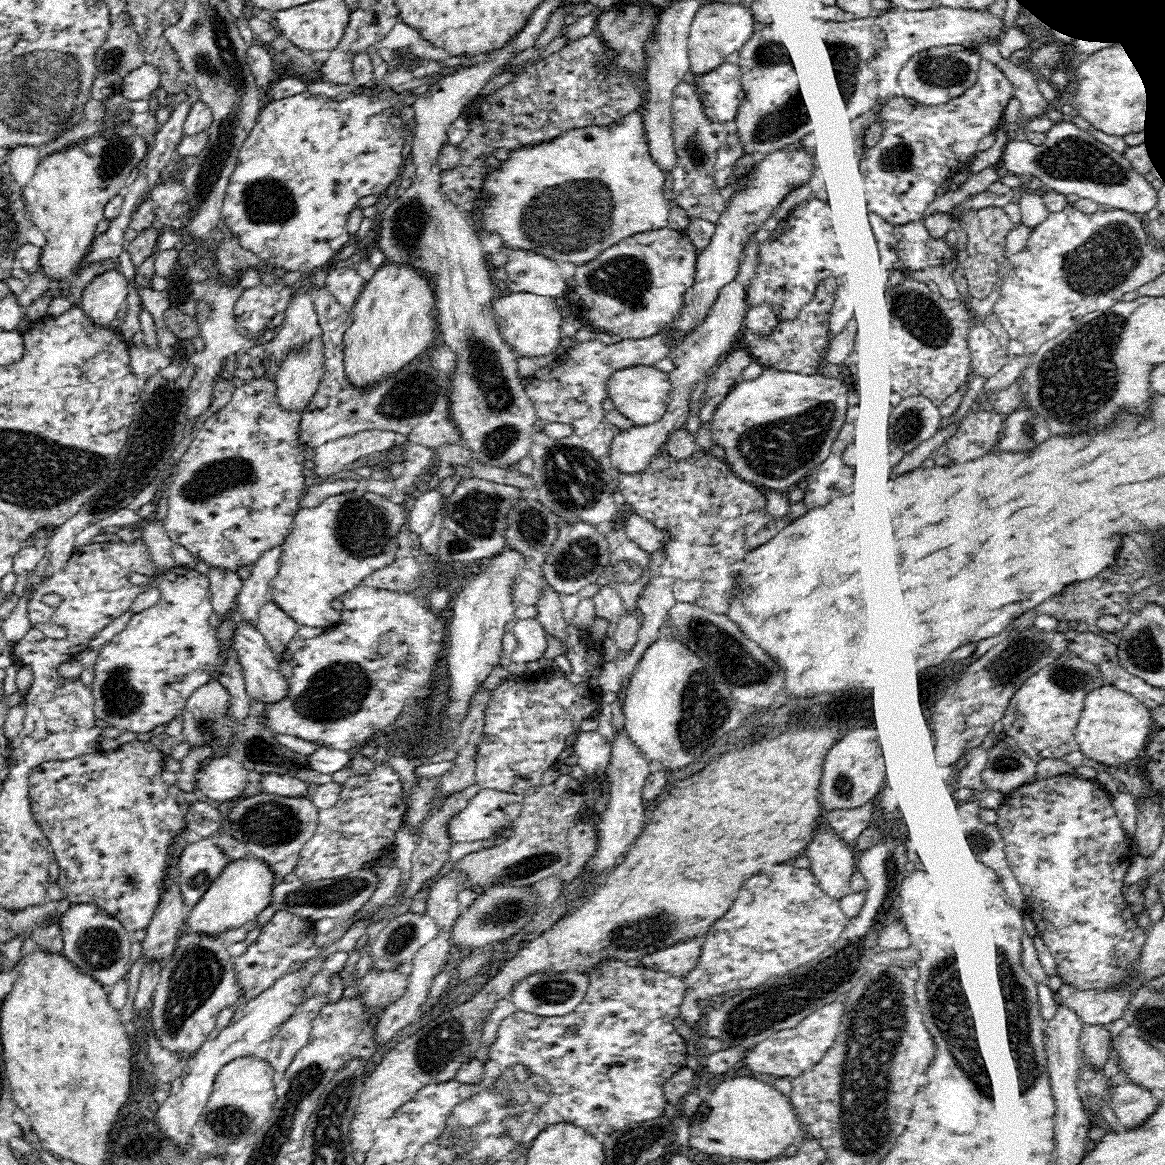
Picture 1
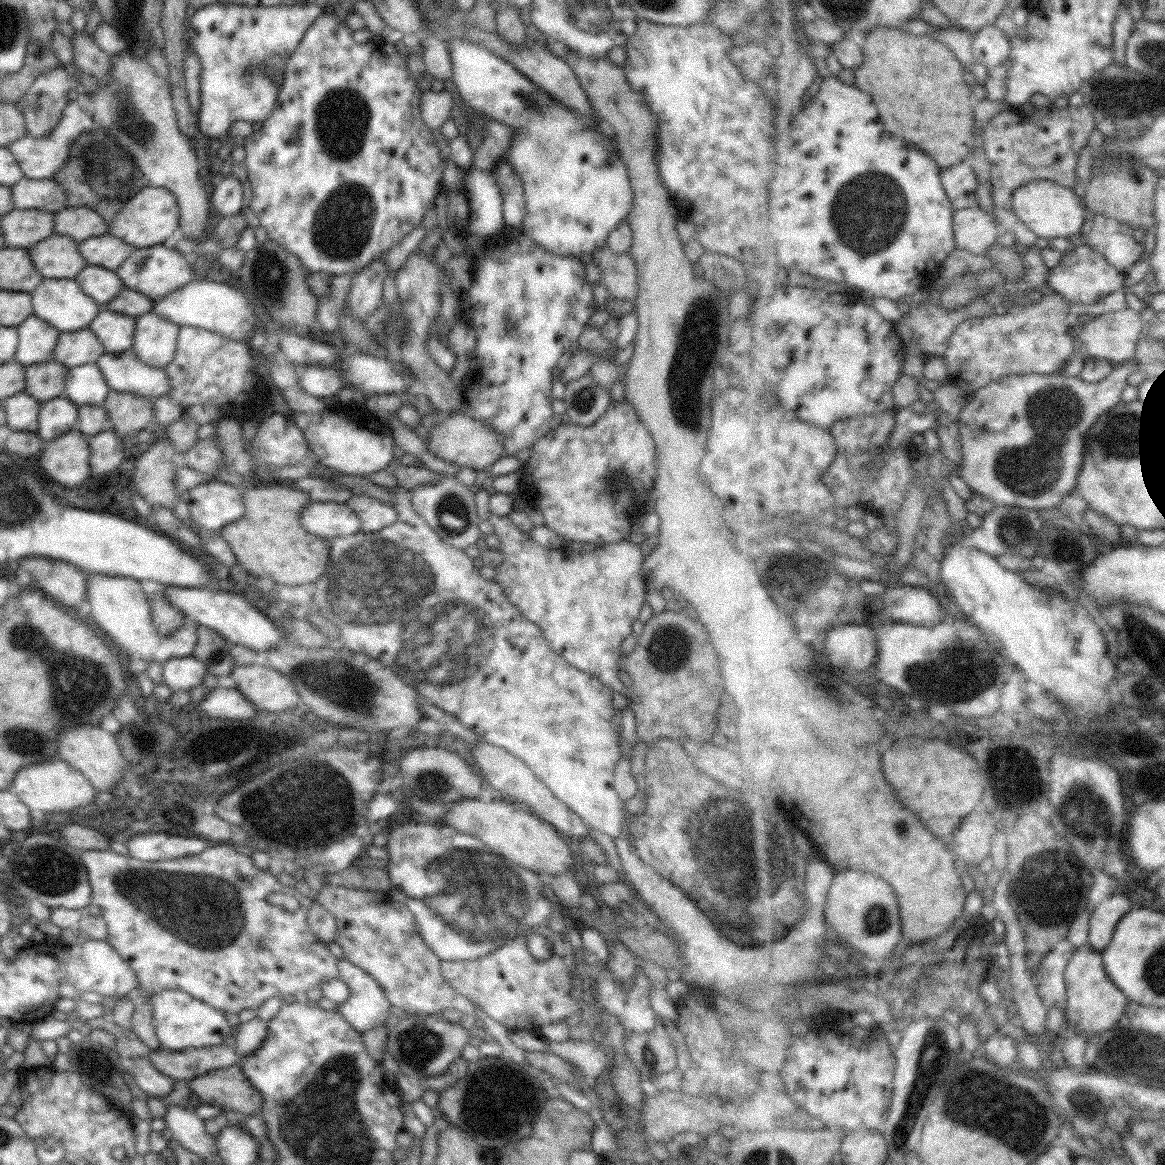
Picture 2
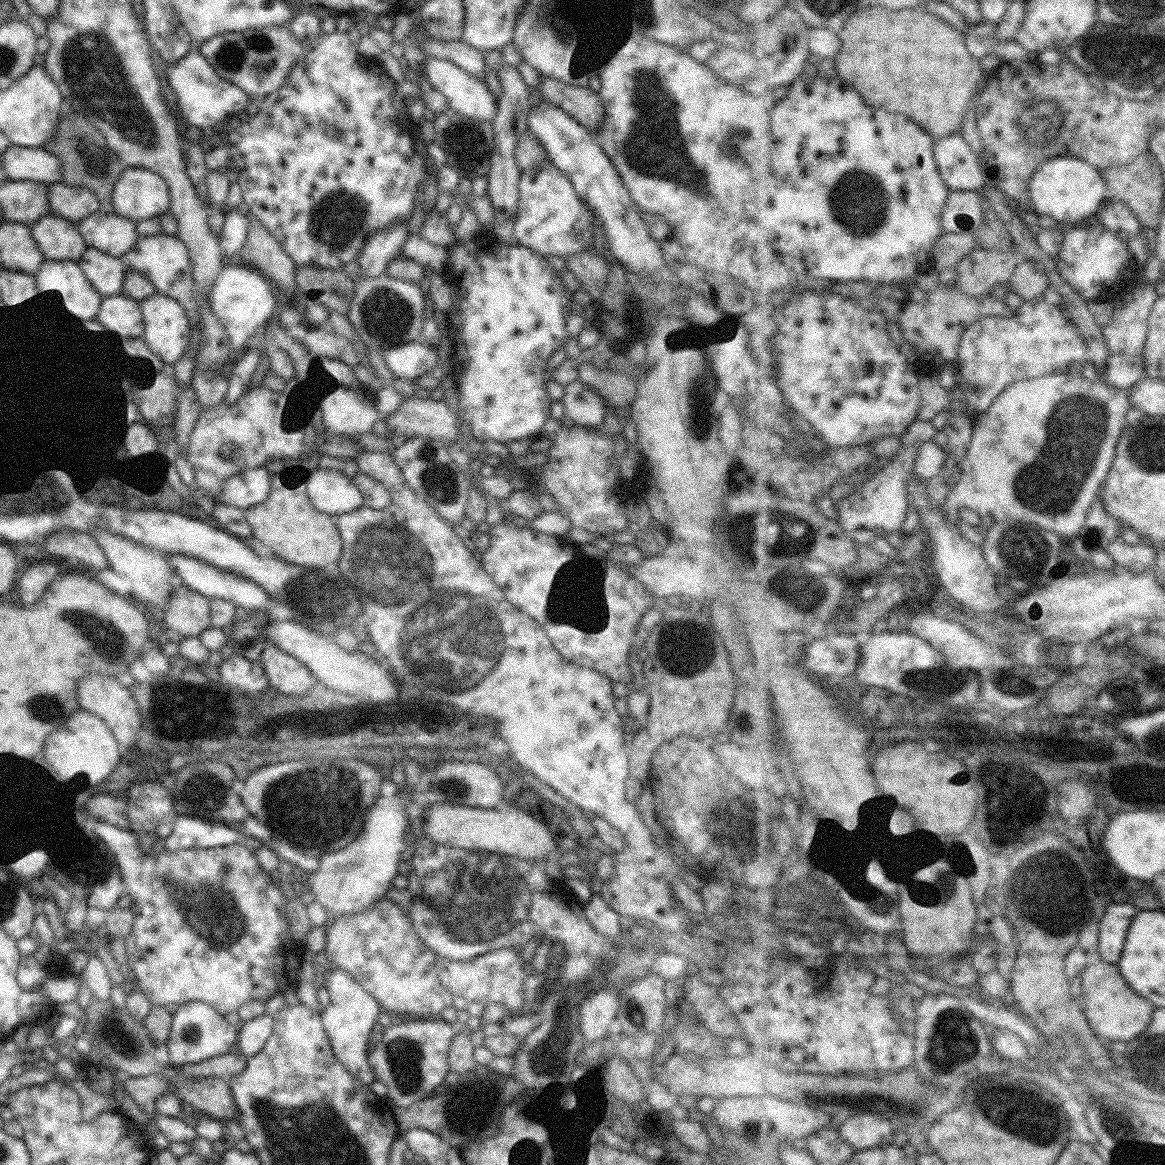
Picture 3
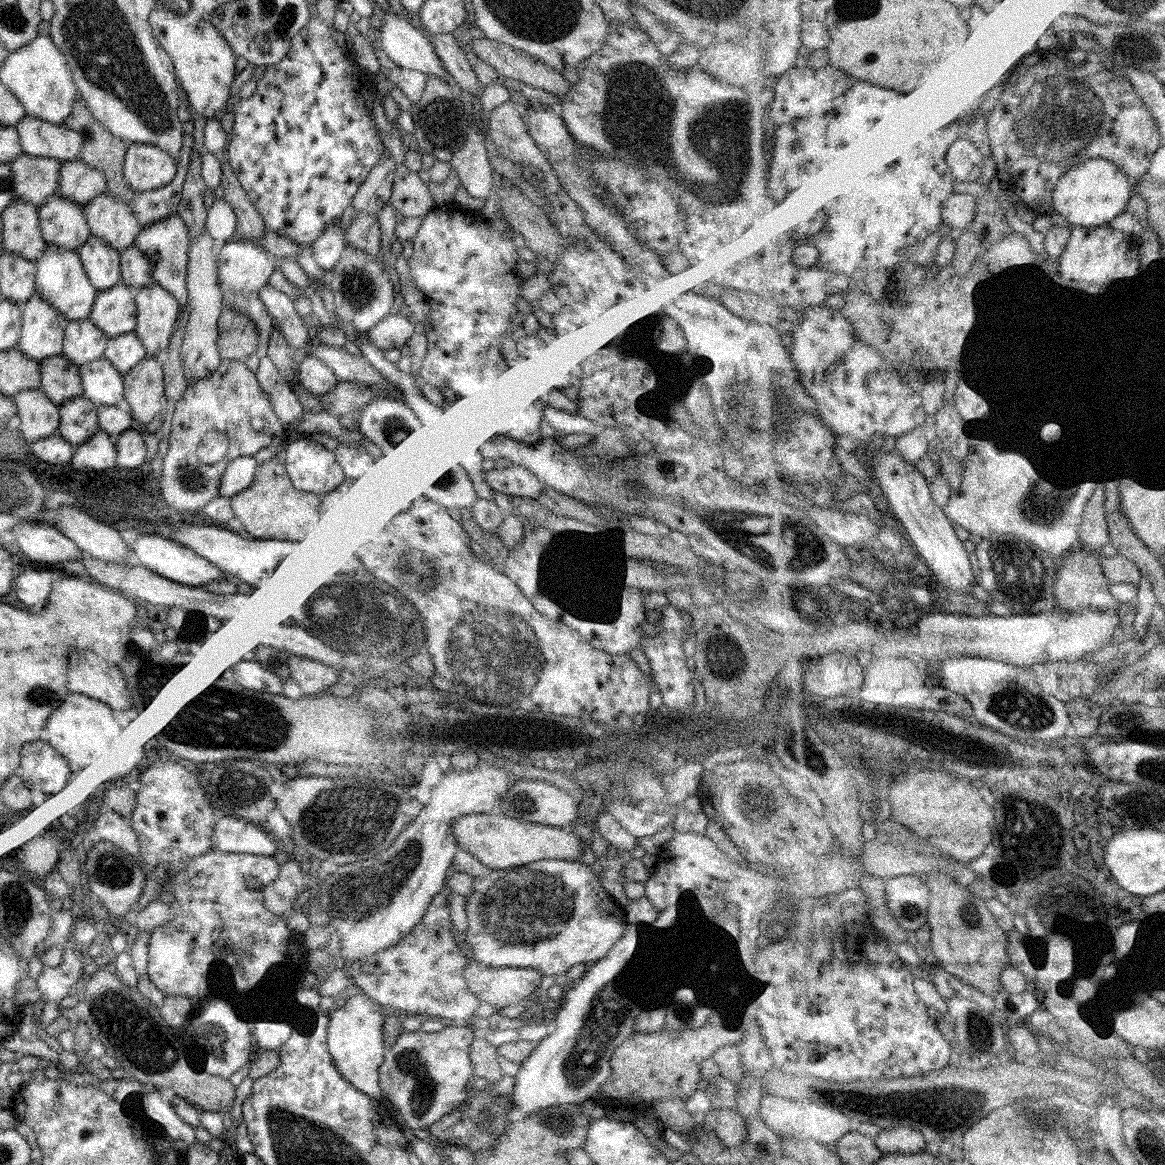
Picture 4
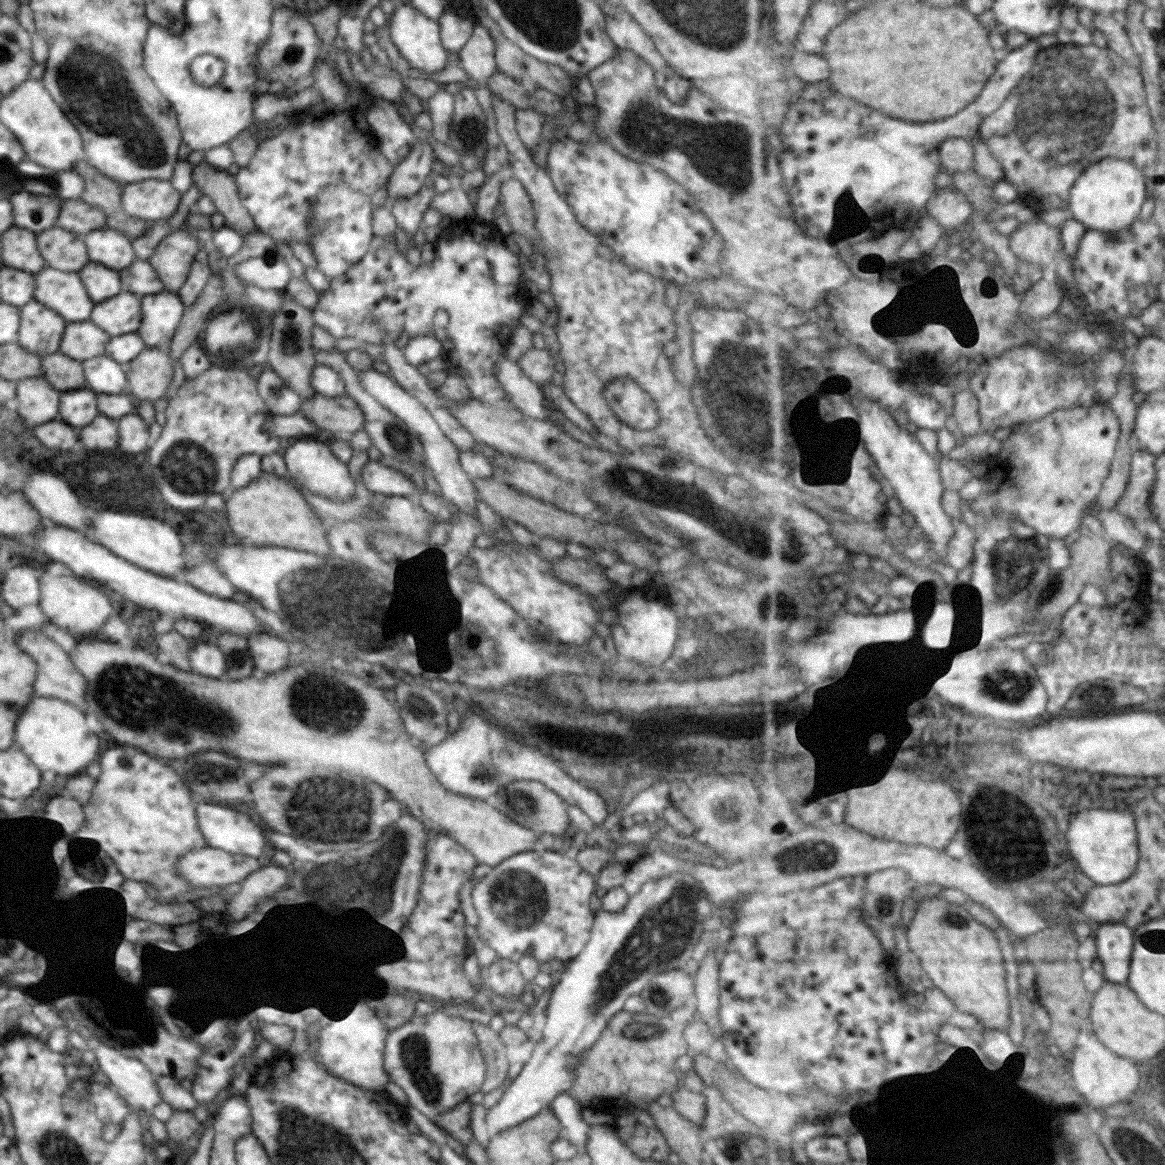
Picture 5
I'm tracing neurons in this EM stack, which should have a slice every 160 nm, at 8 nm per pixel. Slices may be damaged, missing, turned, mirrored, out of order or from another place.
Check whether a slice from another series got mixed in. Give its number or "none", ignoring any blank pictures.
1

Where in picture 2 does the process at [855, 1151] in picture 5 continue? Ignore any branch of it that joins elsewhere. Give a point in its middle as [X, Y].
[865, 1149]

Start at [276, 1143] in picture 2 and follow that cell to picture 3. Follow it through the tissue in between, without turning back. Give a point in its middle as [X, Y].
[321, 1138]

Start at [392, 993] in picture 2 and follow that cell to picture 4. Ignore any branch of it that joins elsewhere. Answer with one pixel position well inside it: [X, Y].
[420, 976]

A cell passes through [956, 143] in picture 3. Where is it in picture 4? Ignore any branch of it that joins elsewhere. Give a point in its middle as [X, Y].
[967, 164]

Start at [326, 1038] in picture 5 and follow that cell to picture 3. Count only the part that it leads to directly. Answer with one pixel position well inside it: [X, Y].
[349, 1018]

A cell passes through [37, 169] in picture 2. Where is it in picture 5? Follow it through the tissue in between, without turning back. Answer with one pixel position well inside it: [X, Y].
[48, 139]

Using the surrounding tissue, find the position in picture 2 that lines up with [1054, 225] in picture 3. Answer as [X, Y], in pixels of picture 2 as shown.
[1045, 243]

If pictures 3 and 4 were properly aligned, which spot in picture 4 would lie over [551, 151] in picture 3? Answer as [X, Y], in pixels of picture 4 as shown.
[526, 136]

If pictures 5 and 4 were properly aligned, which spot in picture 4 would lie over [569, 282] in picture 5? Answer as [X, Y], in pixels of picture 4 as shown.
[555, 270]

